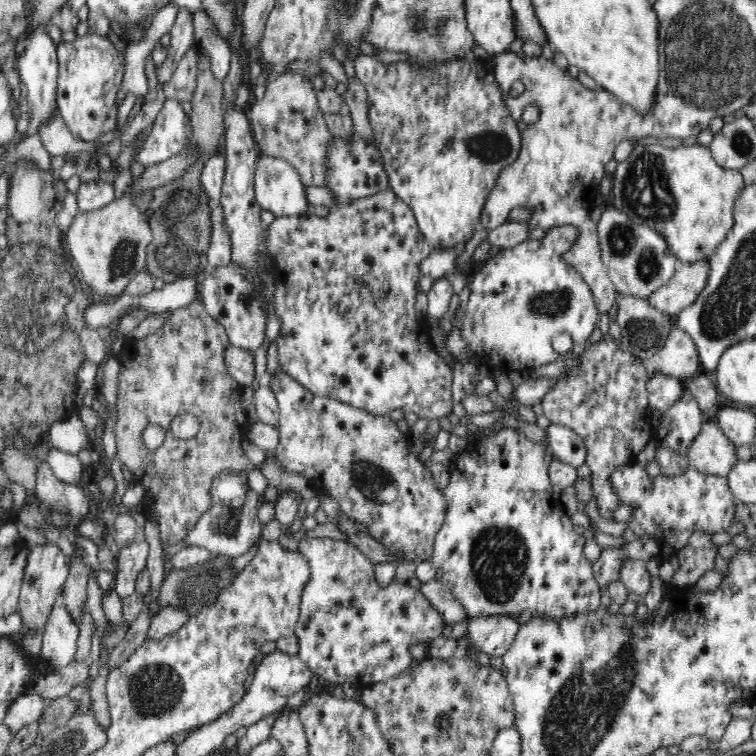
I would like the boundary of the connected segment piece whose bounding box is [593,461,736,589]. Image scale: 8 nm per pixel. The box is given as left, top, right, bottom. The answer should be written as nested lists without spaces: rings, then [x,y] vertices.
[[[635,461],[618,466],[610,476],[610,485],[614,493],[618,493],[620,504],[632,507],[632,517],[622,535],[625,543],[618,549],[609,546],[602,548],[599,560],[593,564],[593,575],[602,589],[606,589],[609,582],[620,579],[619,570],[626,559],[668,563],[677,556],[695,530],[711,536],[715,532],[724,532],[736,521],[736,498],[727,477],[706,474],[691,465],[682,474],[661,473],[650,478],[646,469]]]

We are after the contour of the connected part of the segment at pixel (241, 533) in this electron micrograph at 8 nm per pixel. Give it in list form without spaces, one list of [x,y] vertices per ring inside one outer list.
[[[226,472],[218,474],[210,486],[210,508],[204,512],[196,526],[184,538],[184,544],[206,548],[232,560],[246,554],[260,540],[262,523],[257,517],[257,508],[263,502],[260,493],[246,486],[248,472]]]

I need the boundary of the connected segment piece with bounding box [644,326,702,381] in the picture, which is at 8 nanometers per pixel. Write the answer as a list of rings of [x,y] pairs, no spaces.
[[[674,326],[670,331],[664,346],[644,362],[645,367],[650,376],[663,374],[686,381],[702,372],[698,351],[684,330]]]

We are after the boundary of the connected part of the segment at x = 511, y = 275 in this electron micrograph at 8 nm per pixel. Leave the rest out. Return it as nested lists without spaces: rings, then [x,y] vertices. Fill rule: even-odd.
[[[562,225],[547,229],[542,240],[528,240],[510,248],[499,248],[496,256],[488,259],[486,264],[470,280],[470,298],[463,318],[463,336],[476,354],[476,361],[496,372],[509,373],[534,369],[558,360],[574,359],[589,346],[588,339],[596,330],[600,321],[593,294],[575,267],[566,264],[563,254],[571,249],[578,238],[576,225]],[[565,333],[572,339],[572,348],[564,354],[558,354],[552,347],[555,337]]]

